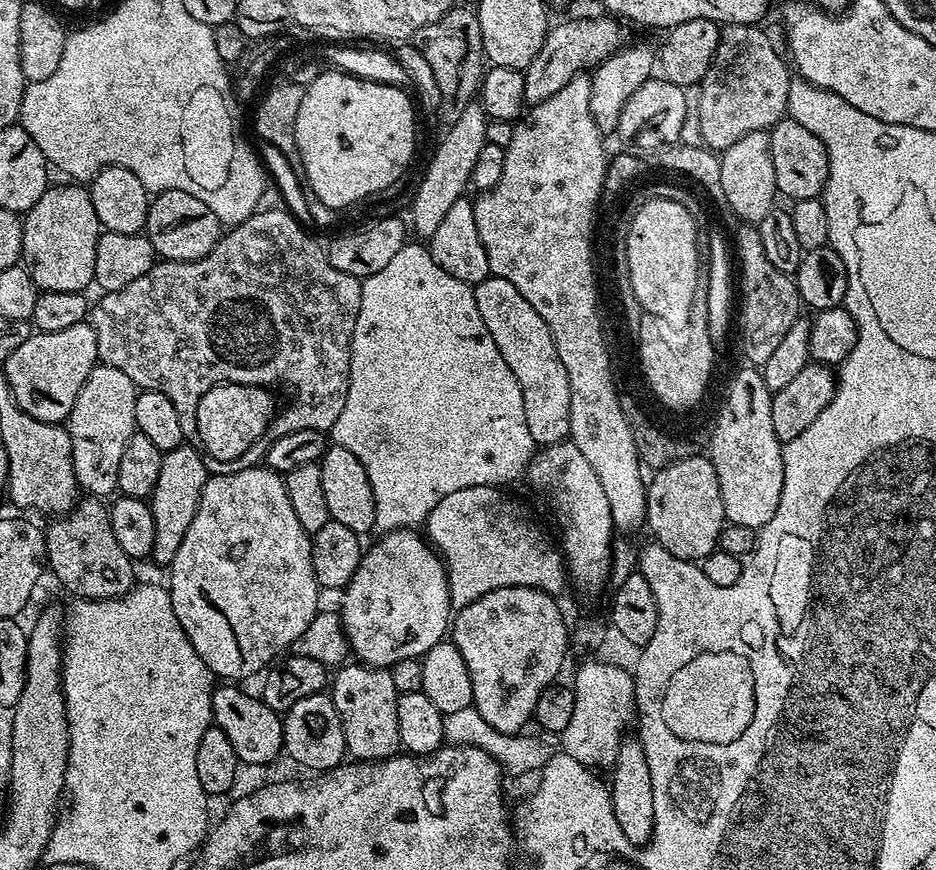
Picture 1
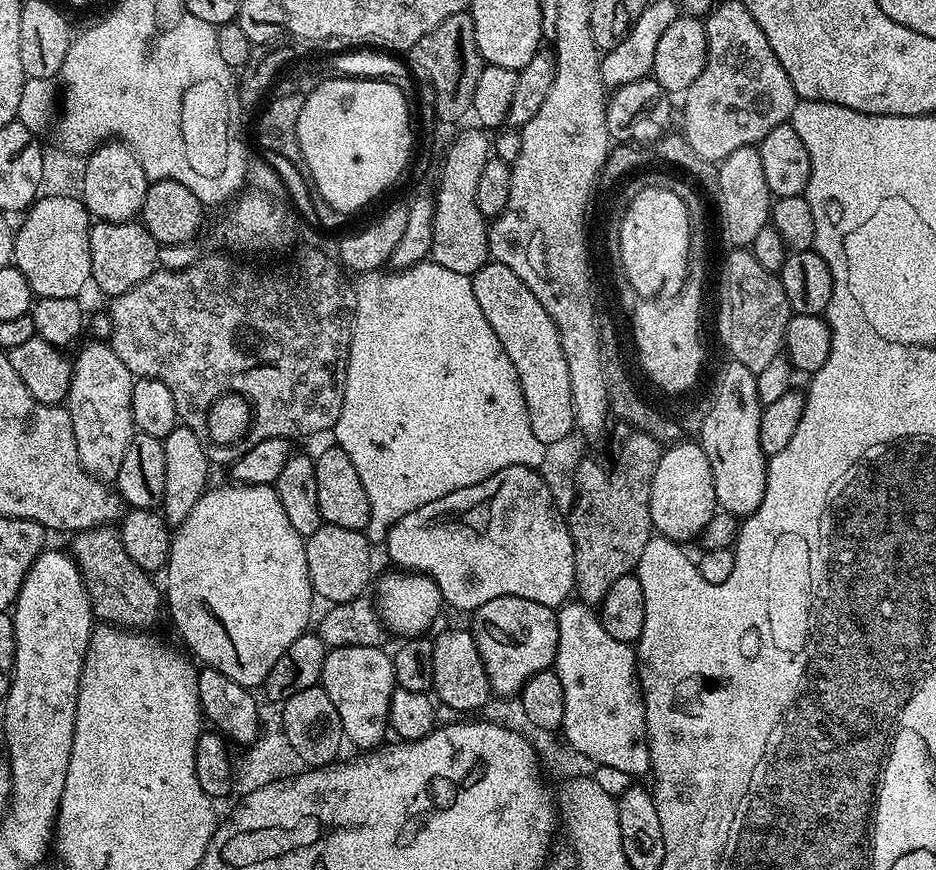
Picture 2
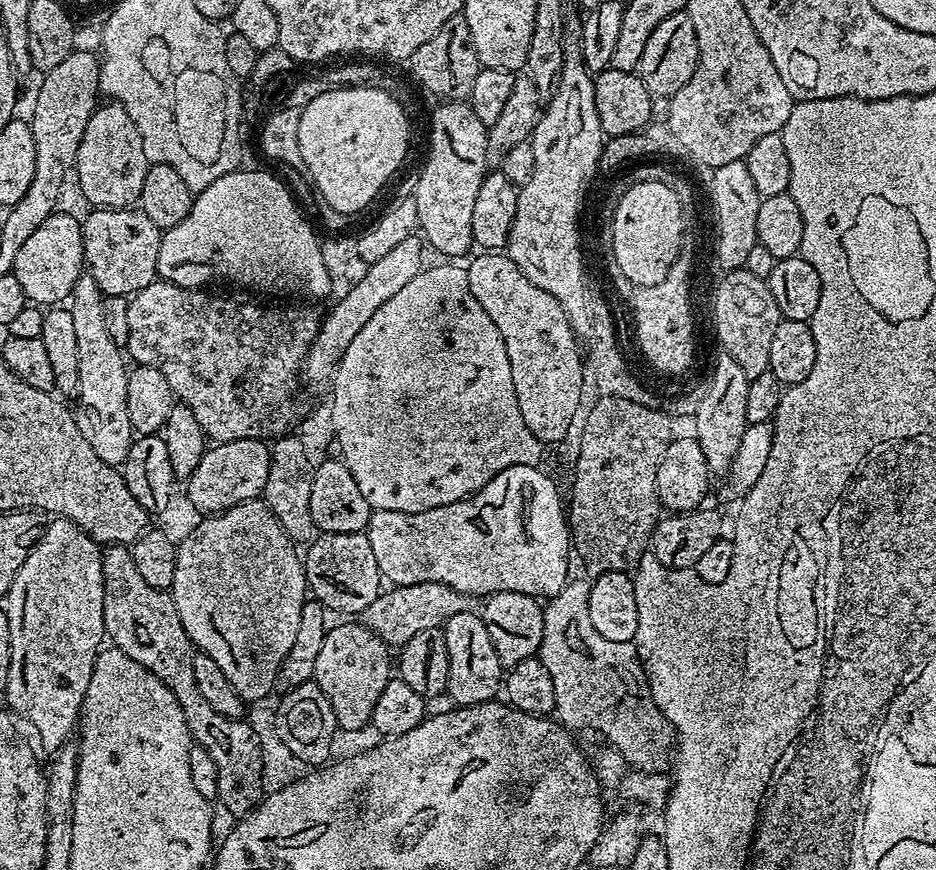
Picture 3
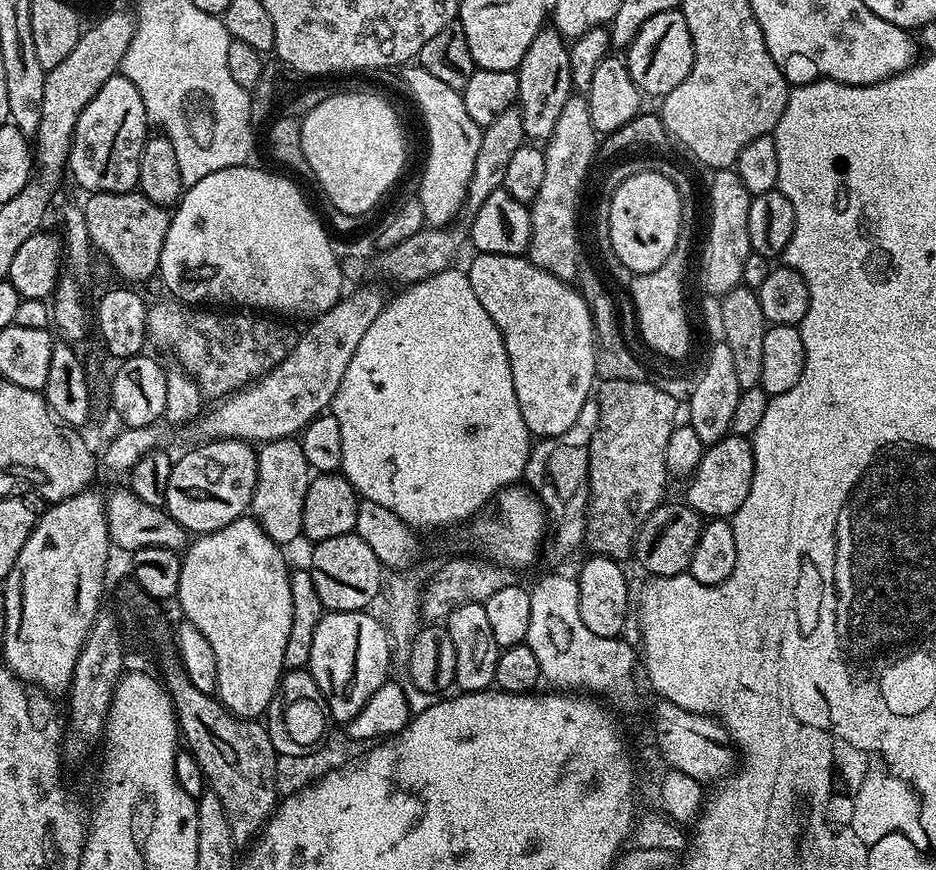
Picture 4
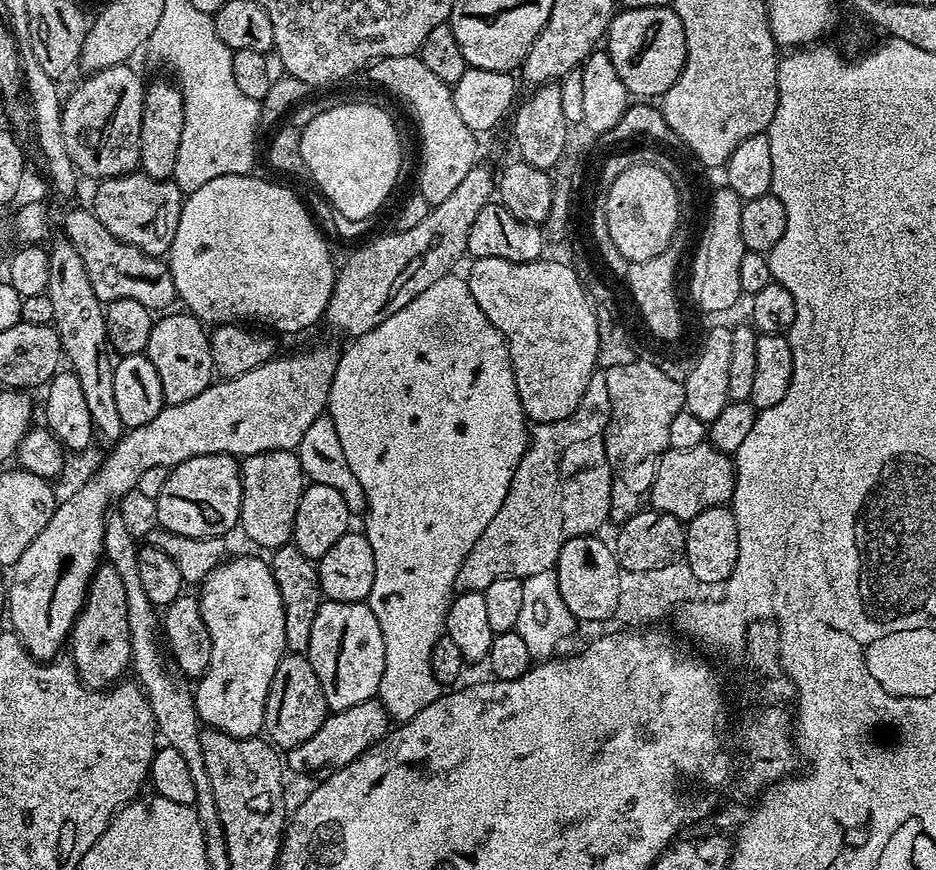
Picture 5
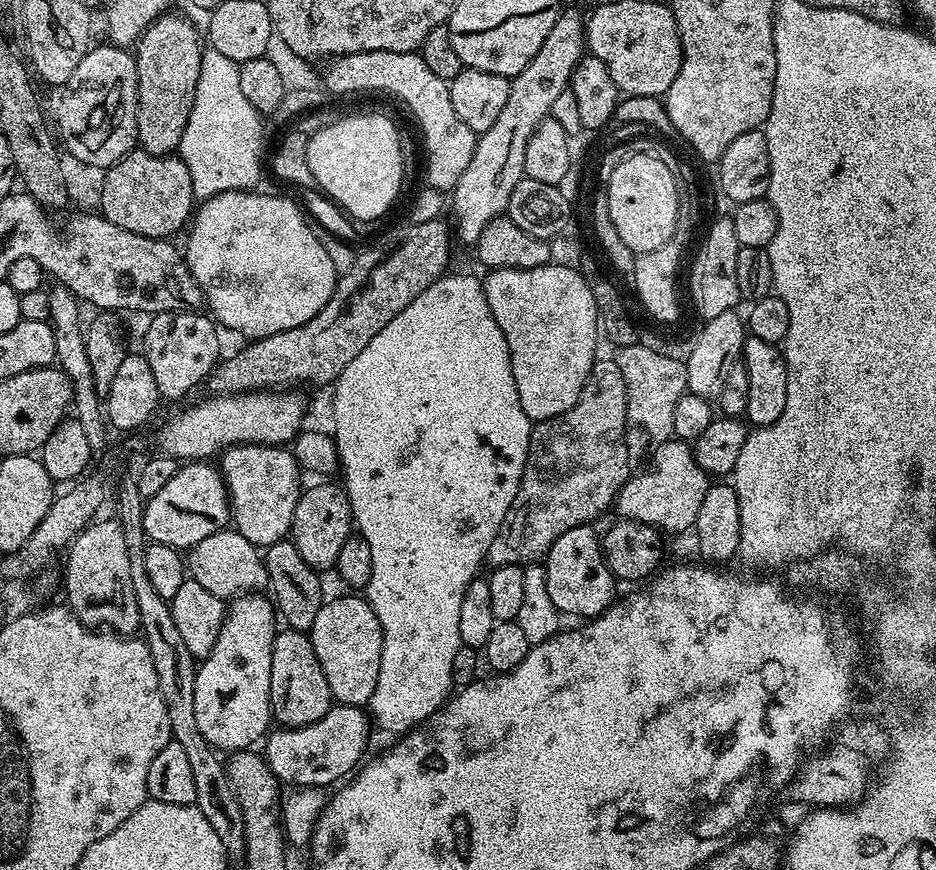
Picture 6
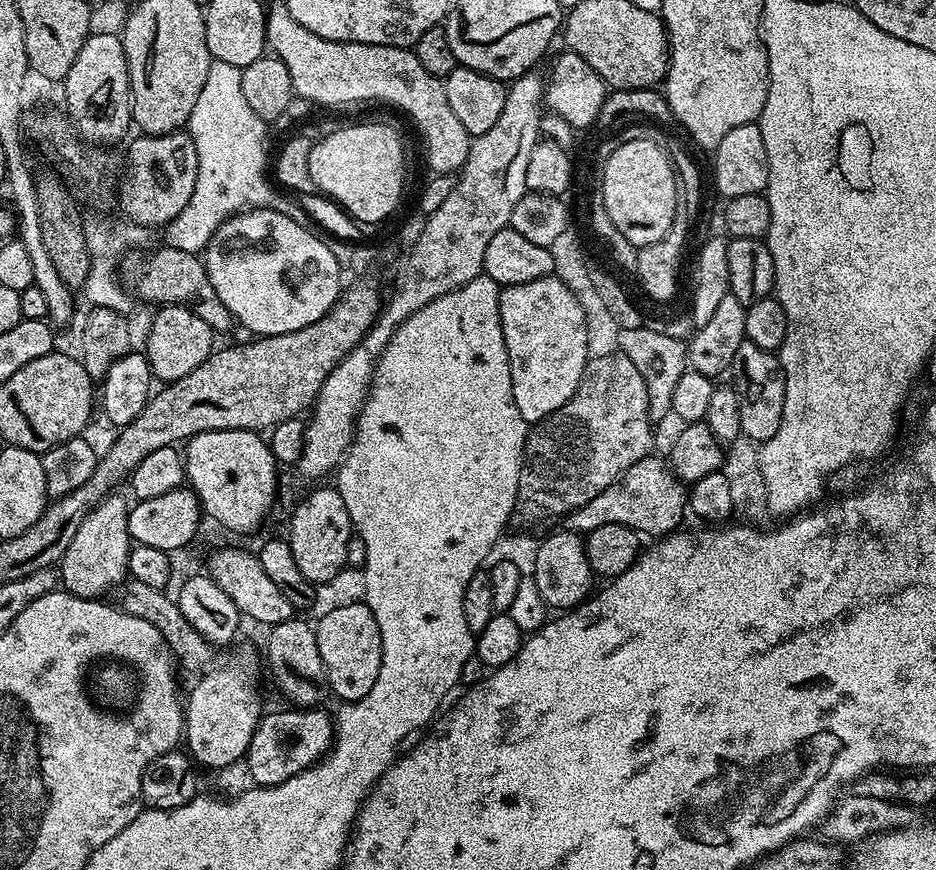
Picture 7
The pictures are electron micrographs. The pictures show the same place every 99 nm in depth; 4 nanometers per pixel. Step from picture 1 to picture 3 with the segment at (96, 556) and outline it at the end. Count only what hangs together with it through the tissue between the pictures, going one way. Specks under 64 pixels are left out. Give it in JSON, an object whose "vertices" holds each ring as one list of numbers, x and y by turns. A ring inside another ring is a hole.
{"vertices":[[110,544,102,552,102,578,104,579,104,631,111,647,122,650,134,662,150,670,178,698,192,739,207,749,218,770,219,803,224,803,236,818,243,818,264,799,264,750,247,719,234,720,218,714,198,690,194,682,192,657,194,645,178,618,171,591,161,590,145,582,135,568,131,551,123,544]]}

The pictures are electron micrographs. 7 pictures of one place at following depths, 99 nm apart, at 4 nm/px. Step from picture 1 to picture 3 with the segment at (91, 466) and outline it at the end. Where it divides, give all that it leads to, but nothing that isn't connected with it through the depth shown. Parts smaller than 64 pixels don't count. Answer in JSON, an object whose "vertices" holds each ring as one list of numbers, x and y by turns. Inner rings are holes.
{"vertices":[[81,274,70,297,74,327,78,334,78,374,80,375,80,388,74,397,74,415,78,422,78,430,82,430,82,438,86,438,86,442,90,442,94,454,98,454,98,458,102,458,102,462,120,466,123,465,126,454,130,454,130,446,134,439,130,406,128,405,130,368,129,365,124,365,125,353,122,351,121,345,120,348,116,345,116,340,112,337,111,330,108,329,108,320,104,317,104,303,106,303,106,297,100,291,98,282,94,282,94,278,90,274]]}

